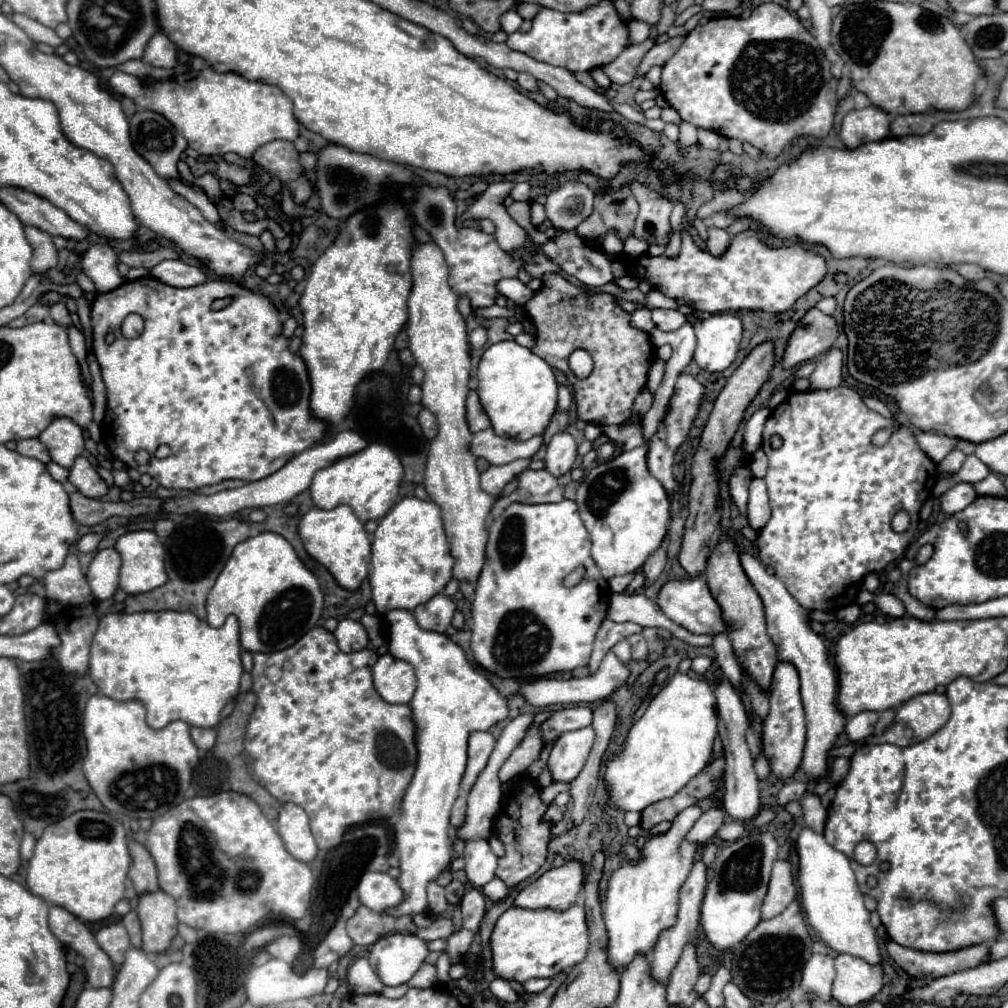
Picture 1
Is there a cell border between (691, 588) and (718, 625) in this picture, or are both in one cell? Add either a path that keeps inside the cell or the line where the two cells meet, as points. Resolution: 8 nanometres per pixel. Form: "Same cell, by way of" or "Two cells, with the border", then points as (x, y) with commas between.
Same cell, by way of (695, 602), (712, 607)

